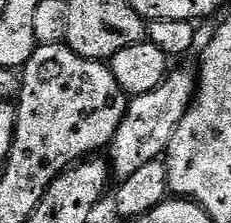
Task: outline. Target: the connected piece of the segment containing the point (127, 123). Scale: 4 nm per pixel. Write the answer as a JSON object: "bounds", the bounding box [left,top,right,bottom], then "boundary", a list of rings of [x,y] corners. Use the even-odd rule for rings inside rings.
{"bounds":[108,70,196,180],"boundary":[[[171,70],[165,81],[152,89],[152,93],[135,95],[129,100],[126,116],[120,121],[108,148],[108,162],[119,180],[132,177],[136,169],[165,156],[166,146],[172,141],[172,133],[176,133],[176,125],[180,125],[184,113],[190,107],[195,90],[196,75],[193,70]]]}

